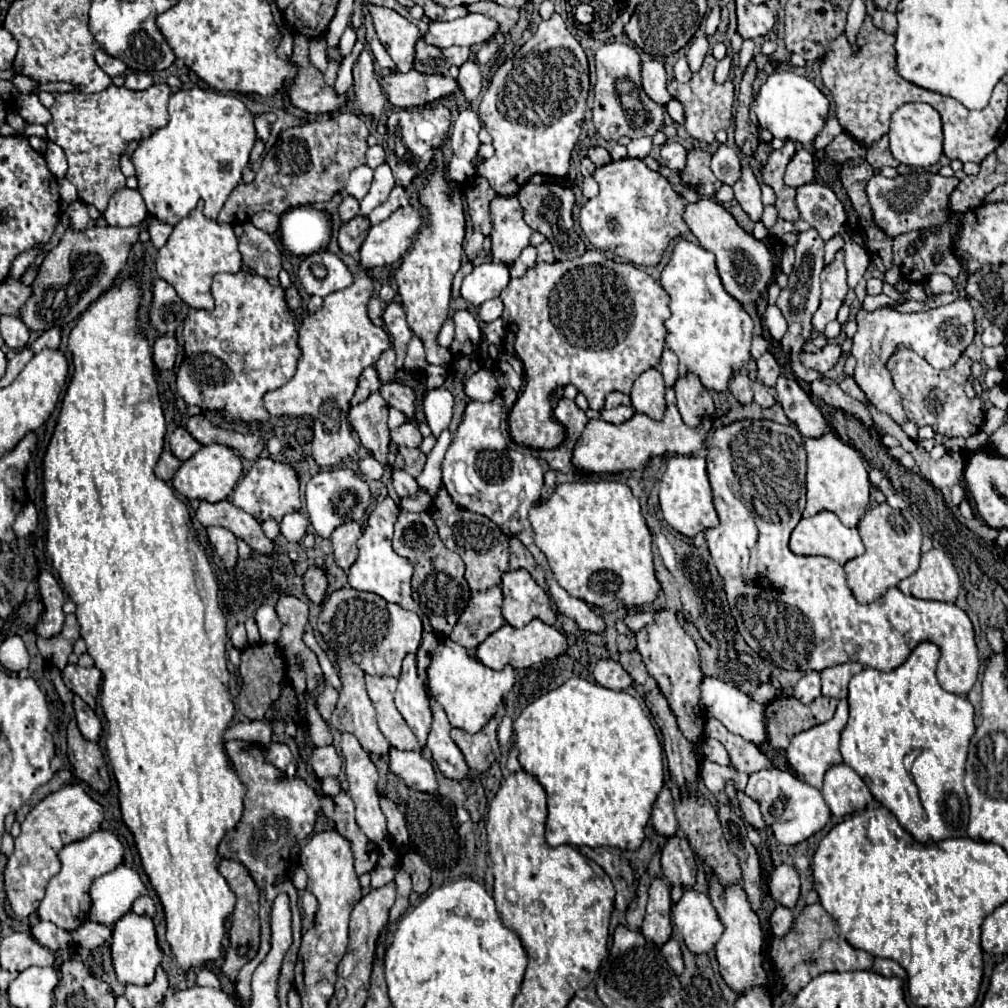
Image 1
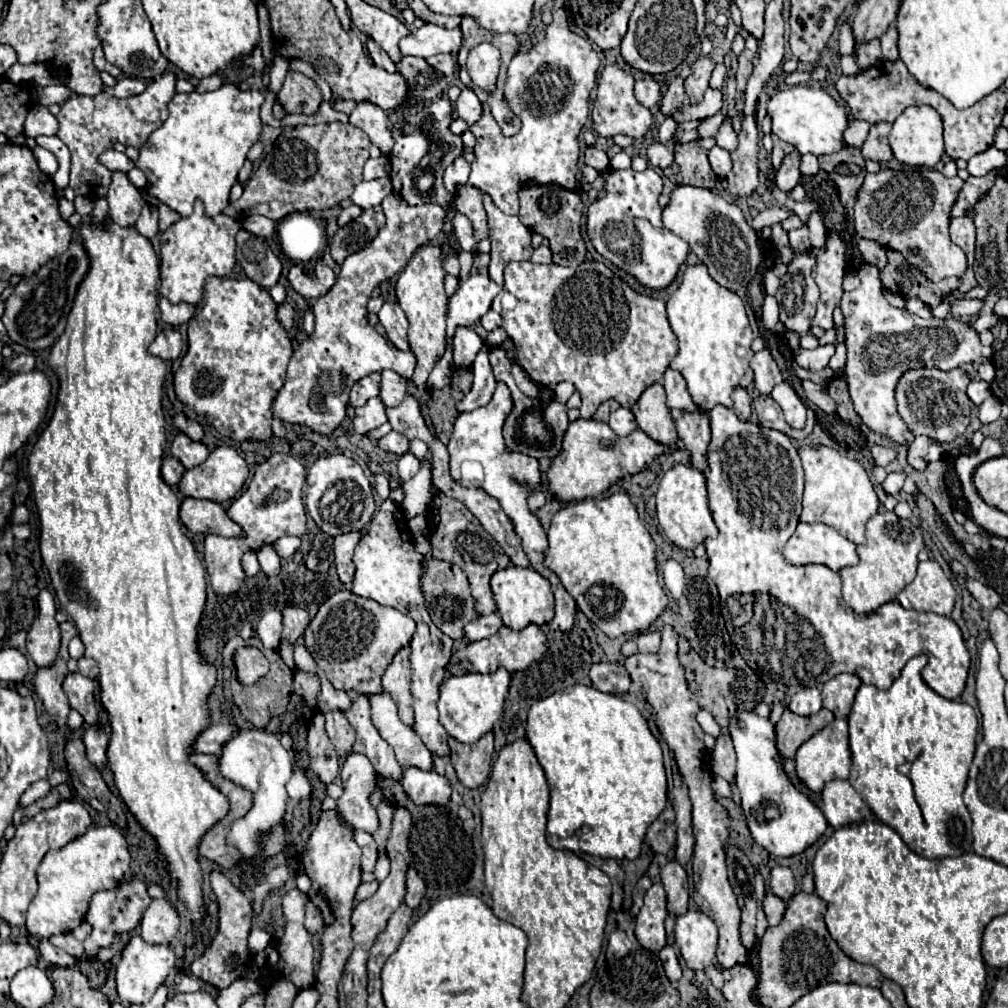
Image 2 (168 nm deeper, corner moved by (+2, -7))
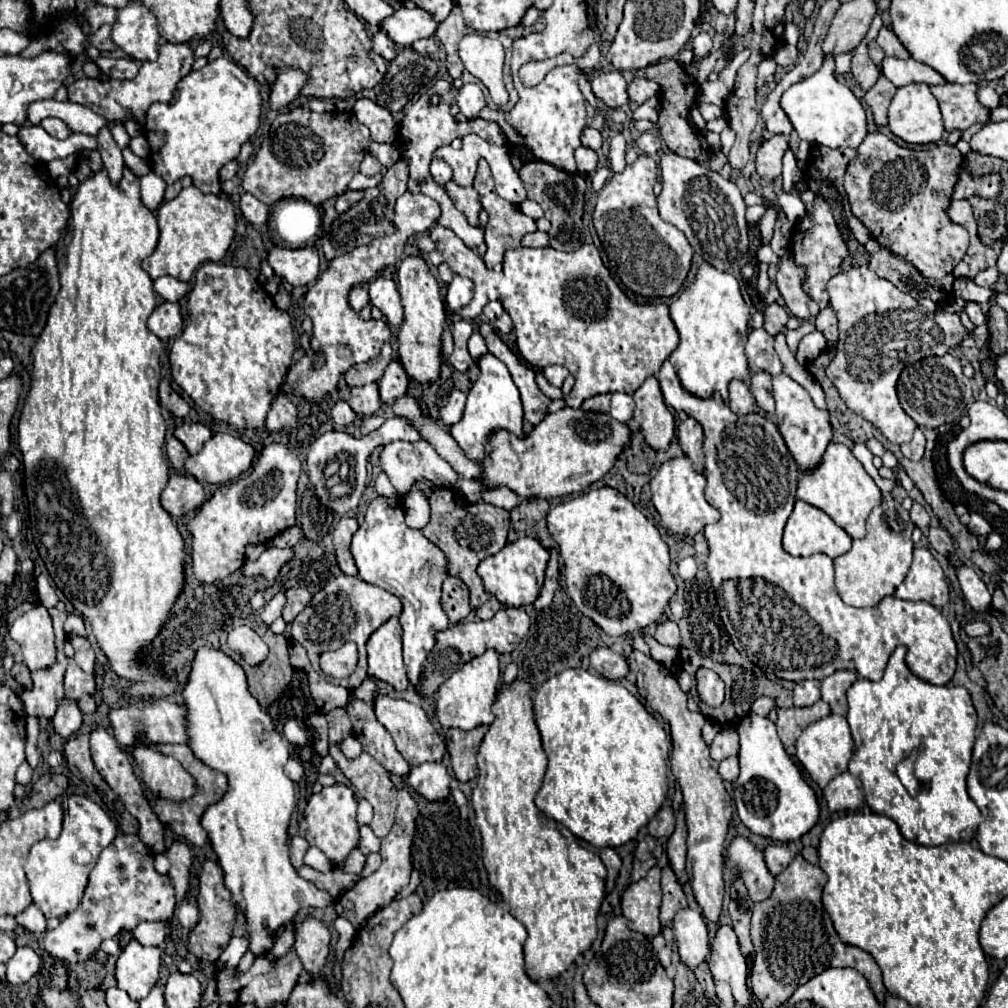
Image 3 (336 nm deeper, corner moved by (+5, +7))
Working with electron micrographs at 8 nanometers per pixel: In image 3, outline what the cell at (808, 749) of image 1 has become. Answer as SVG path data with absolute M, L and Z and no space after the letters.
M829 714L813 724L809 724L803 734L799 736L797 744L795 744L795 756L797 760L803 764L803 768L811 774L811 778L825 788L829 784L829 780L841 772L847 770L847 762L851 760L853 752L855 752L855 744L849 732L849 724L843 716L839 714Z

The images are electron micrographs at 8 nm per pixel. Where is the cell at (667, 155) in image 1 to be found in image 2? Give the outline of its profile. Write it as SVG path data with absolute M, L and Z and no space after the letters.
M654 142L652 146L648 146L646 156L648 156L650 166L652 166L652 168L660 168L660 170L664 170L666 166L670 166L672 160L674 160L672 150L670 150L668 146L664 146L662 142Z

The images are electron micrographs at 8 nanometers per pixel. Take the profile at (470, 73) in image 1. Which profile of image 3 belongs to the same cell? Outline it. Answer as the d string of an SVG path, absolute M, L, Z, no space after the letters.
M463 84L463 88L457 94L457 106L461 108L461 114L467 118L475 118L485 108L483 92L477 84Z

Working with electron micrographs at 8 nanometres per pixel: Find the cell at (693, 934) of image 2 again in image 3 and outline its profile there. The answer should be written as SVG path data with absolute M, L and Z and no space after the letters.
M683 908L673 918L673 934L677 940L677 952L681 960L695 968L709 956L709 934L707 922L697 908Z

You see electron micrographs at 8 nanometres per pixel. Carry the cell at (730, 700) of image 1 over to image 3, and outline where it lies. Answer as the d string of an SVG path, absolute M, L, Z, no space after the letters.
M749 712L745 718L741 718L737 732L741 736L739 748L741 774L735 786L735 806L741 822L753 834L777 842L799 840L819 820L819 804L813 788L801 778L799 768L785 752L777 736L775 724L769 718Z

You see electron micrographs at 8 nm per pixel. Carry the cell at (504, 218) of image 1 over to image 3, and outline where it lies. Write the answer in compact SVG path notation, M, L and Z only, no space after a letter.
M479 160L479 170L477 170L477 176L475 176L475 182L473 182L473 188L479 192L481 196L481 204L483 204L483 210L489 214L489 222L485 226L485 244L487 244L487 252L483 256L483 262L487 268L495 268L497 264L503 262L503 254L505 250L509 248L519 248L521 246L521 238L529 232L535 232L537 226L535 226L535 220L527 218L517 204L511 204L507 200L503 200L497 192L495 192L495 184L493 184L493 176L491 176L491 170L487 166L485 160Z

